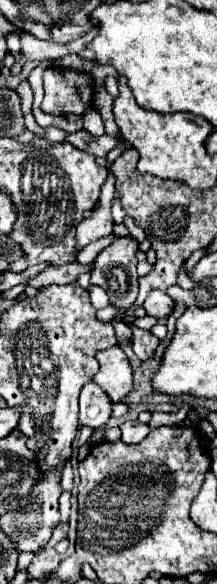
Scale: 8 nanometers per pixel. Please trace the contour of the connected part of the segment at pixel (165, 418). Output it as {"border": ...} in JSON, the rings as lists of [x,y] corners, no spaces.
{"border":[[[184,403],[177,413],[152,412],[149,426],[153,429],[160,426],[180,425],[186,419],[190,408],[189,403]]]}

